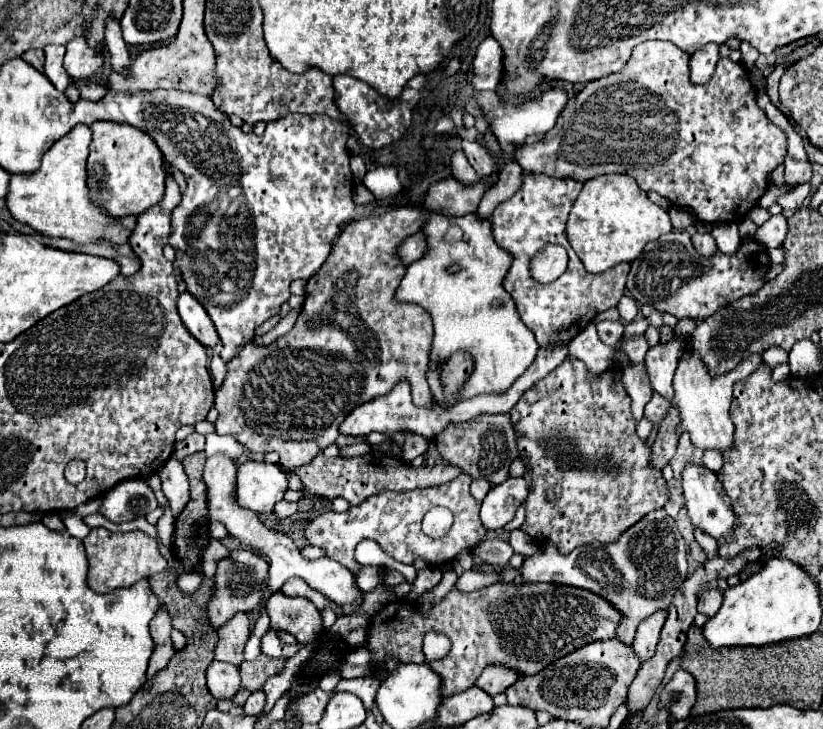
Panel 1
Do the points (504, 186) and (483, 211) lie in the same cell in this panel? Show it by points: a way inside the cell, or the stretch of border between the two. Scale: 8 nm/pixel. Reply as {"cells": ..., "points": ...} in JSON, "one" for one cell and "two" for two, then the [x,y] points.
{"cells":"one","points":[[492,198]]}

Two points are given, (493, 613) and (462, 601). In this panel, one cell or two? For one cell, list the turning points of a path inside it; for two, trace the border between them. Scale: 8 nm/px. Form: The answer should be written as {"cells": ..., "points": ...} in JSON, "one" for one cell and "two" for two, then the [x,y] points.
{"cells":"one","points":[[478,613]]}

